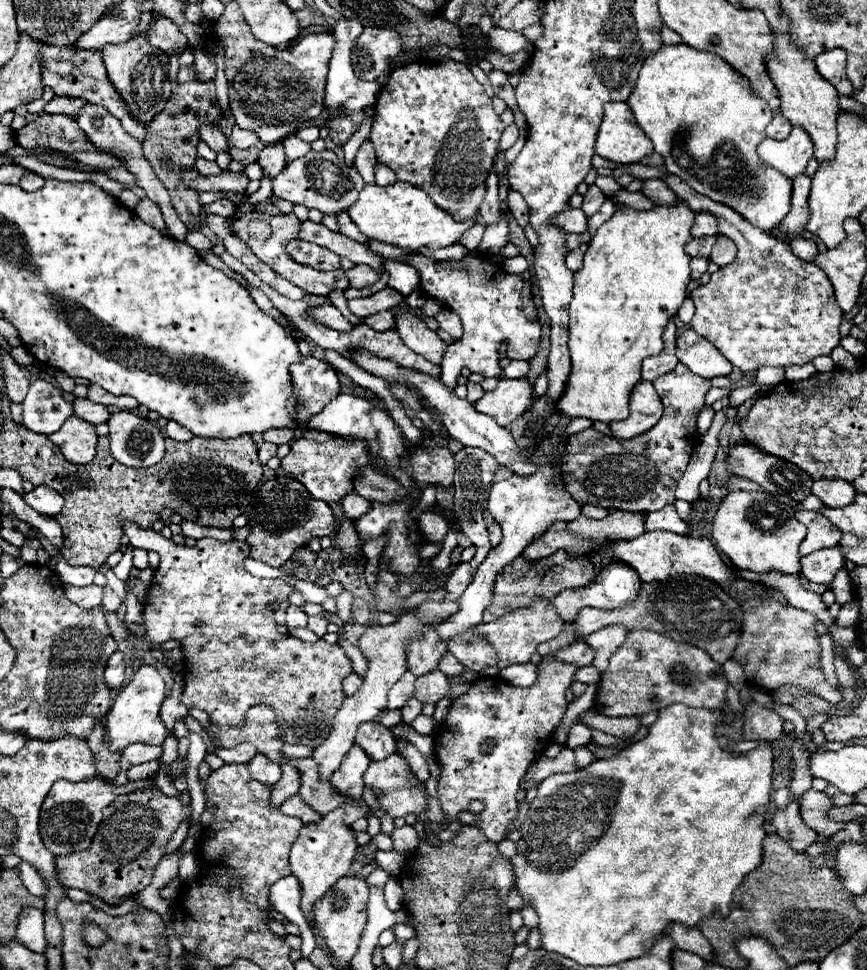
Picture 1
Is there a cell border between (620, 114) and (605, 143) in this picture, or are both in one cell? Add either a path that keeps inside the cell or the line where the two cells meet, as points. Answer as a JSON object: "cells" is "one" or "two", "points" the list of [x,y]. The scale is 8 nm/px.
{"cells":"one","points":[[608,141]]}

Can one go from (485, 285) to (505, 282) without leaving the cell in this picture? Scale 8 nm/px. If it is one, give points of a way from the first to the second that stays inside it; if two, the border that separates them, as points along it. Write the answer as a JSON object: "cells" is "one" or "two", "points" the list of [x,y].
{"cells":"one","points":[[495,284]]}

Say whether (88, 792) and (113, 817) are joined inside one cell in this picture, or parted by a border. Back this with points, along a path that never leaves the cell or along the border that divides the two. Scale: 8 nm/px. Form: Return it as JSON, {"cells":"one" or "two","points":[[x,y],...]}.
{"cells":"two","points":[[55,858],[89,849],[98,832],[98,827],[103,821],[103,810],[108,805],[111,805],[118,795],[123,795]]}

